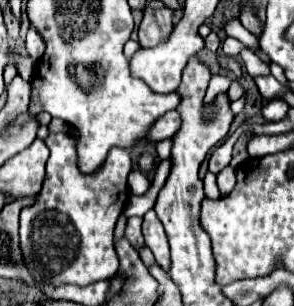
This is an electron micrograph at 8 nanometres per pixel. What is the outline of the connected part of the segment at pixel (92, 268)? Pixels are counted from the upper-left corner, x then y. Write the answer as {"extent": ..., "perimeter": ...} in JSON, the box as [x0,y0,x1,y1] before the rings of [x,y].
{"extent":[21,134,133,288],"perimeter":[[[49,134],[45,140],[51,156],[47,176],[37,202],[21,210],[21,252],[23,262],[39,284],[73,284],[79,288],[99,280],[111,280],[119,272],[119,256],[113,246],[117,218],[129,200],[127,176],[133,168],[129,152],[113,148],[99,172],[83,174],[75,166],[75,140],[69,134]]]}

